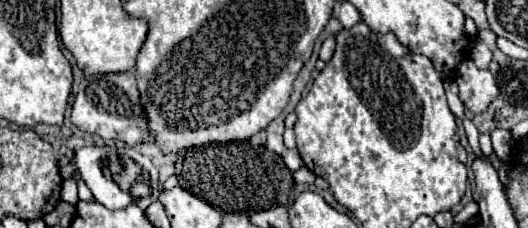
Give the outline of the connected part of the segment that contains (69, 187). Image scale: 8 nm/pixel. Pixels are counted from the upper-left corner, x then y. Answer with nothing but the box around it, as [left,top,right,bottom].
[61,181,77,205]

